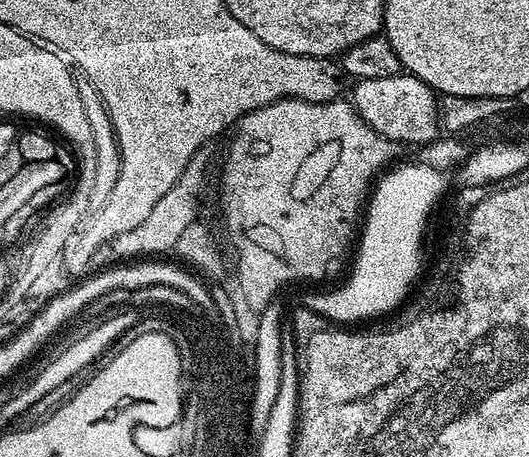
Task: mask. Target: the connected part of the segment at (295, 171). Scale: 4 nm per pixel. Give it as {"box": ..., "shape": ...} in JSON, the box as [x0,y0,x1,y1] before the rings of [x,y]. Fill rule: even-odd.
{"box":[229,97,396,310],"shape":[[[286,97],[277,103],[269,103],[252,113],[244,113],[243,120],[238,122],[239,134],[236,135],[235,142],[230,144],[229,215],[231,217],[231,234],[237,239],[241,254],[241,289],[243,303],[248,310],[253,307],[261,307],[263,302],[271,297],[271,288],[274,285],[285,283],[288,278],[294,283],[301,283],[301,281],[309,280],[310,277],[321,276],[346,251],[351,236],[353,236],[352,241],[356,236],[361,214],[365,209],[365,202],[373,189],[373,182],[384,172],[385,166],[383,164],[395,157],[396,142],[385,139],[385,135],[377,135],[377,131],[373,131],[373,127],[369,127],[369,123],[365,123],[365,119],[361,119],[354,104],[350,100],[343,100],[305,103],[301,99]]]}

